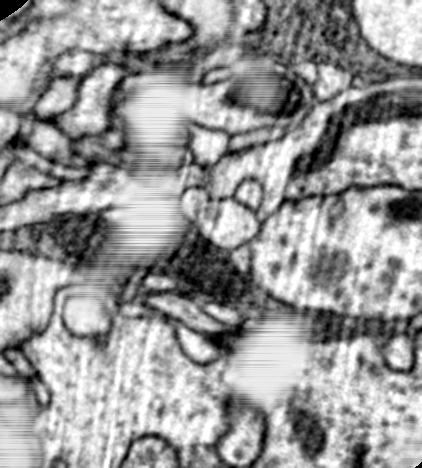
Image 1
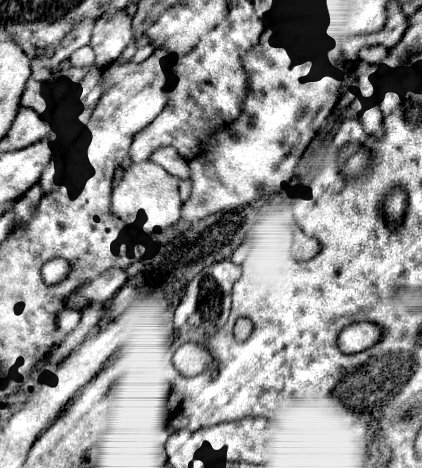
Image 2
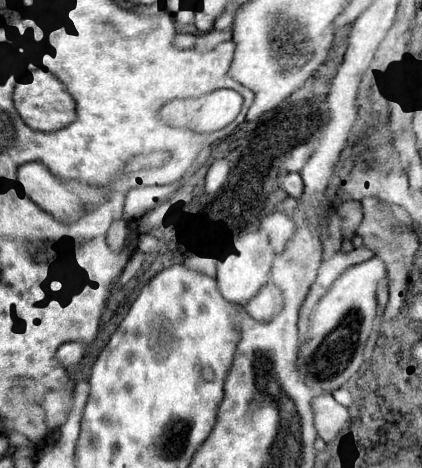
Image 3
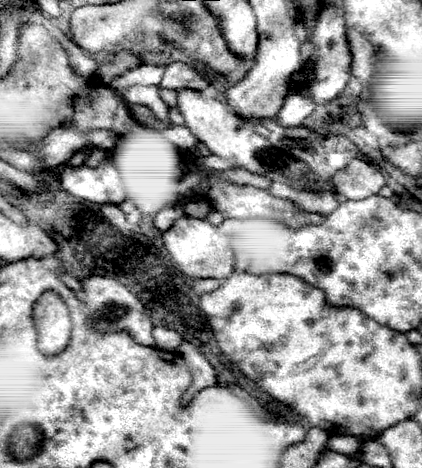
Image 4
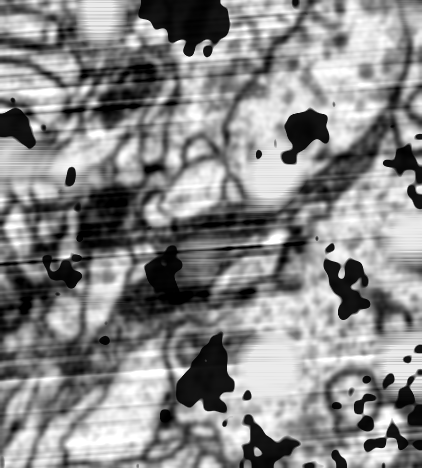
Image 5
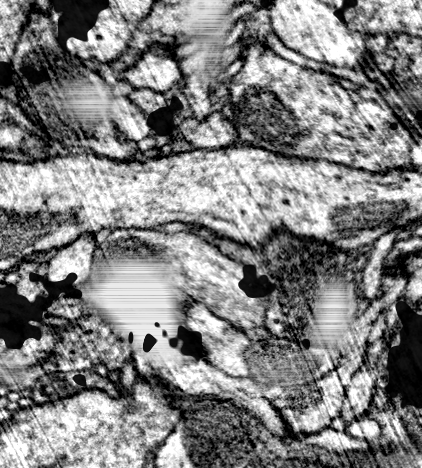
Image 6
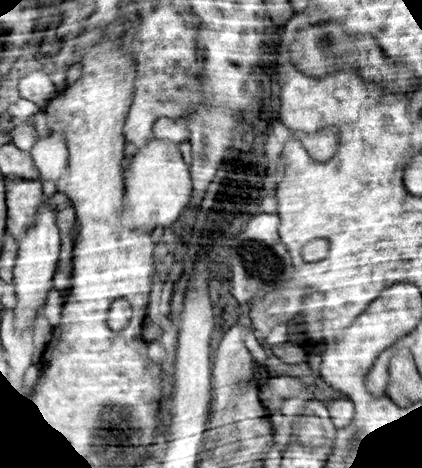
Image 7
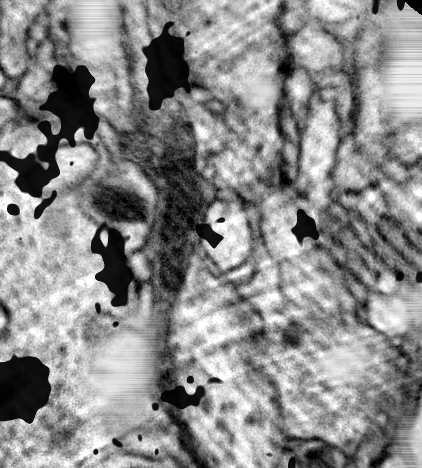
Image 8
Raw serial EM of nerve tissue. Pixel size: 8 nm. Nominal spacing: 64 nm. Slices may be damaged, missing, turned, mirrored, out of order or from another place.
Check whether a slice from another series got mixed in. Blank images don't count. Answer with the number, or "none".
6

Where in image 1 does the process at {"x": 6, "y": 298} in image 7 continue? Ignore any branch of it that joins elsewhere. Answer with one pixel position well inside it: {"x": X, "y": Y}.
{"x": 58, "y": 99}

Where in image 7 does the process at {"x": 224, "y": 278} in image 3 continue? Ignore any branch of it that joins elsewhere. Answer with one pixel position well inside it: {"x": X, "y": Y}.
{"x": 158, "y": 182}

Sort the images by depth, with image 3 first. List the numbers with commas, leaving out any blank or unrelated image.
3, 1, 5, 4, 8, 2, 7

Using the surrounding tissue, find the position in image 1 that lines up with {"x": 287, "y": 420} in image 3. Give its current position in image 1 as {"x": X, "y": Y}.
{"x": 352, "y": 118}

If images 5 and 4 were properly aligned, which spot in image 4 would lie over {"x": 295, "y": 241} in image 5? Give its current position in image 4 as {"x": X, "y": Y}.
{"x": 166, "y": 357}

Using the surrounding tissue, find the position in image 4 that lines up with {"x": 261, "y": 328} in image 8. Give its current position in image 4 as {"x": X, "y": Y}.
{"x": 301, "y": 283}

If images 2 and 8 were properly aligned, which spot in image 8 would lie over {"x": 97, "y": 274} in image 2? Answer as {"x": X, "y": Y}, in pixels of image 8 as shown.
{"x": 213, "y": 140}

